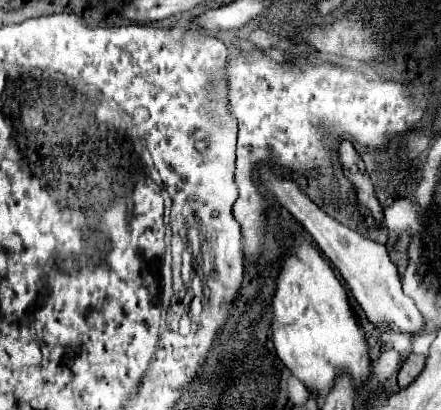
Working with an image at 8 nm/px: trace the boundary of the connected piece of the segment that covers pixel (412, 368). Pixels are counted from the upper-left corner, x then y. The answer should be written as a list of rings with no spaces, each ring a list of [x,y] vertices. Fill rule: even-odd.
[[[409,354],[399,370],[399,386],[407,388],[417,378],[417,374],[423,370],[423,364],[425,364],[425,356]]]

